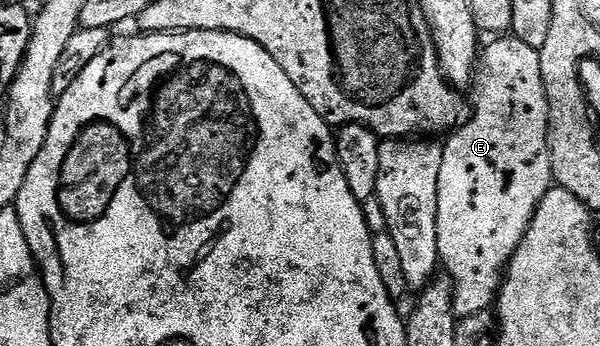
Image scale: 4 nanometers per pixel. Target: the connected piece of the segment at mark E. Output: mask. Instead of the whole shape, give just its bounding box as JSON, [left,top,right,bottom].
[437,34,554,317]

